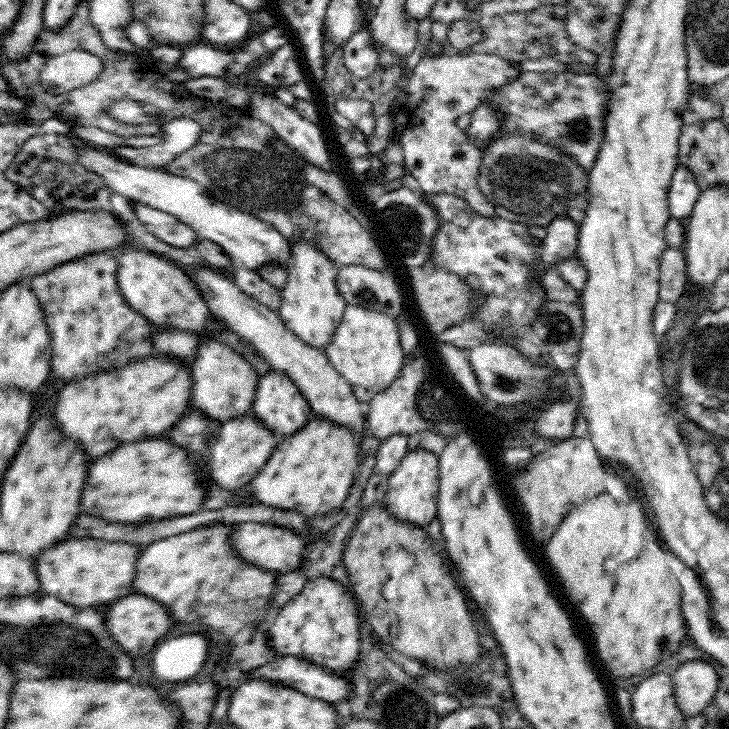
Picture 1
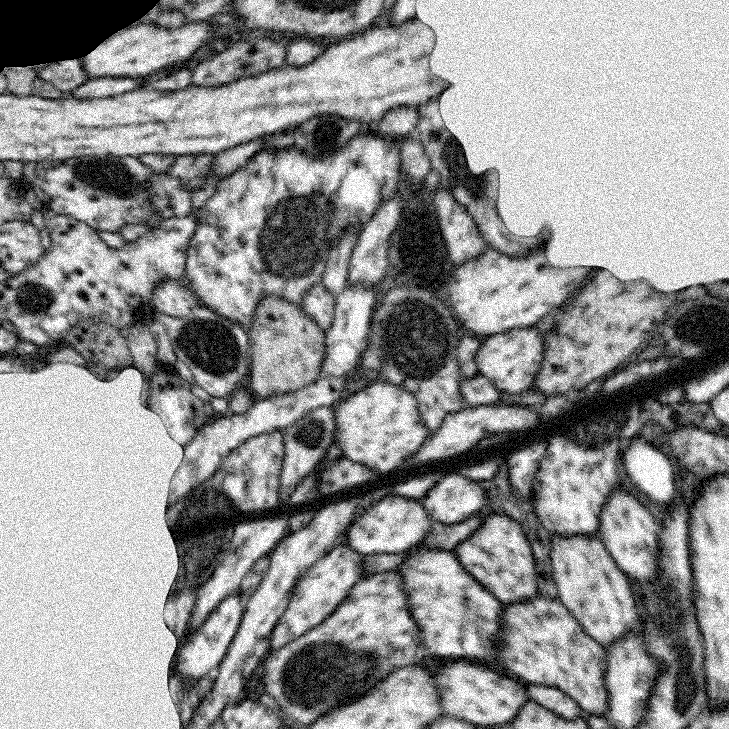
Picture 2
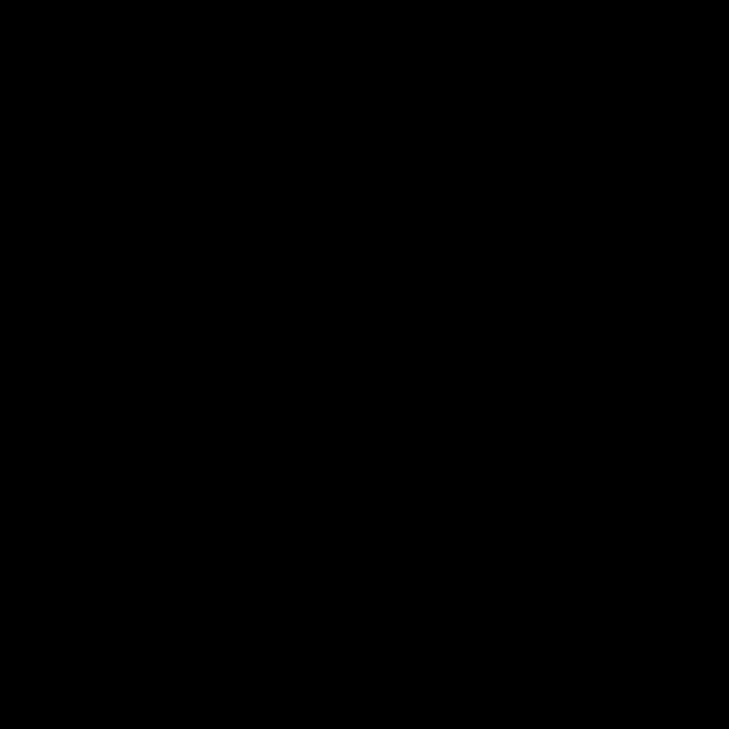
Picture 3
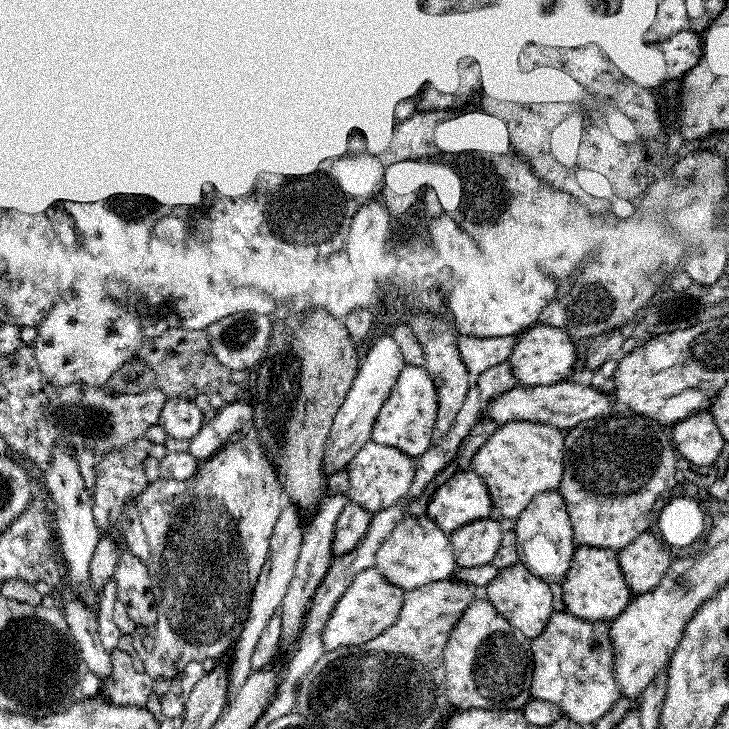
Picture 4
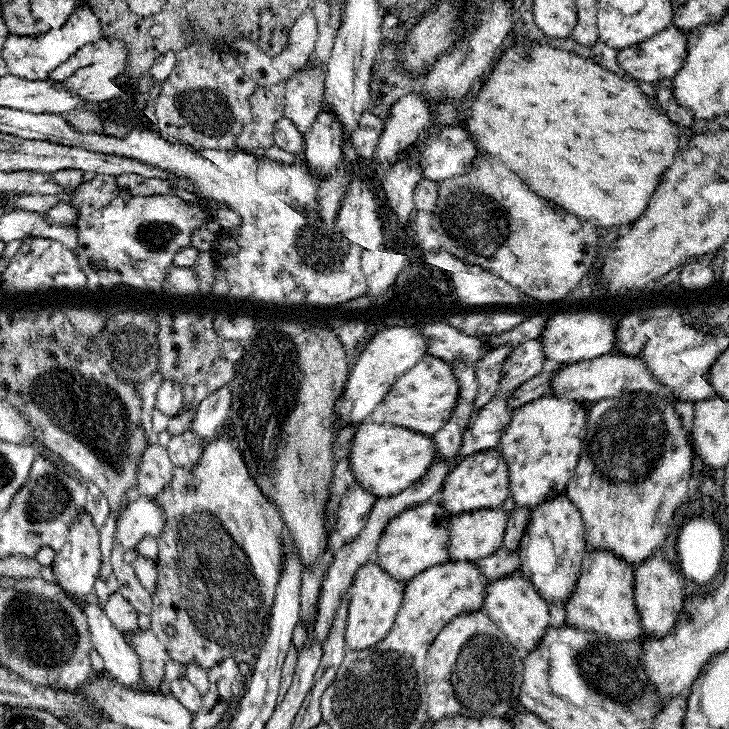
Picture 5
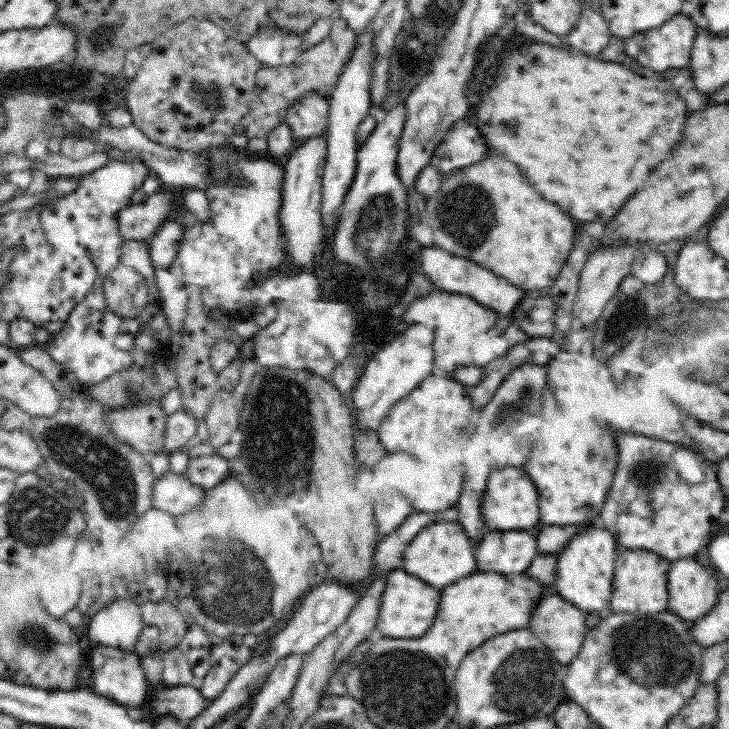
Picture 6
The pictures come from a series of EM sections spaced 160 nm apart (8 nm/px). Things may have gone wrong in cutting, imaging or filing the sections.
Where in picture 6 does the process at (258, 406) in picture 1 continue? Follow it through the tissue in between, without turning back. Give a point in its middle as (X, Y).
(511, 504)

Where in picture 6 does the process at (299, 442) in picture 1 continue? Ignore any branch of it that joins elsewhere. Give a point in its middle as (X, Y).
(574, 465)

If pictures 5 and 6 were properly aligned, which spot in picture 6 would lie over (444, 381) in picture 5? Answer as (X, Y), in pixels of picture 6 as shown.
(439, 402)

